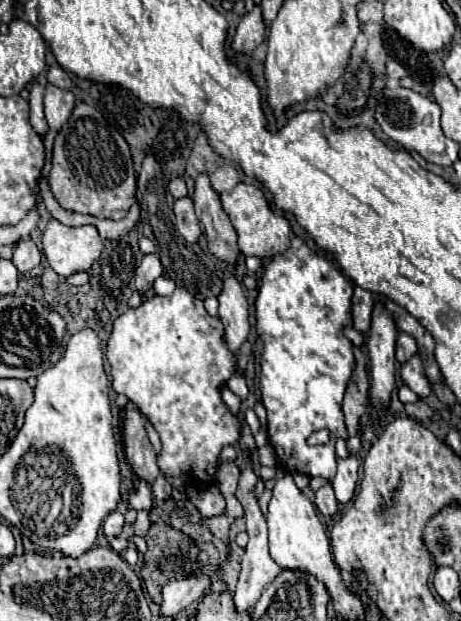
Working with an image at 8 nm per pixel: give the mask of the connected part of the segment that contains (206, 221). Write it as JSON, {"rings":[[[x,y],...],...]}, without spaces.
{"rings":[[[199,174],[195,180],[193,204],[199,216],[203,234],[207,236],[207,246],[211,254],[225,260],[227,264],[235,264],[239,258],[237,234],[219,202],[219,194],[211,188],[207,174]]]}

